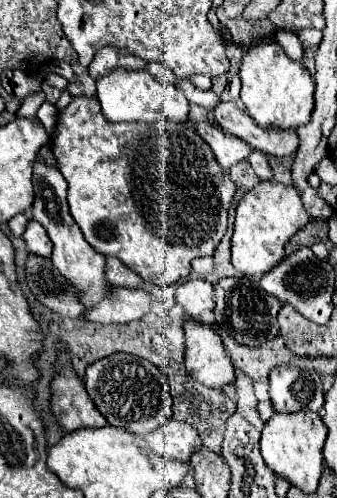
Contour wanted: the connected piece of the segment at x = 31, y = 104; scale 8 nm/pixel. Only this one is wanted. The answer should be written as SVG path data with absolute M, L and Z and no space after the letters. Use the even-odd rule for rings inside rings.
M38 92L38 94L32 94L32 96L24 98L24 102L22 102L20 110L18 110L18 116L24 116L24 118L32 116L32 120L34 120L38 108L42 106L42 102L44 102L44 92Z

